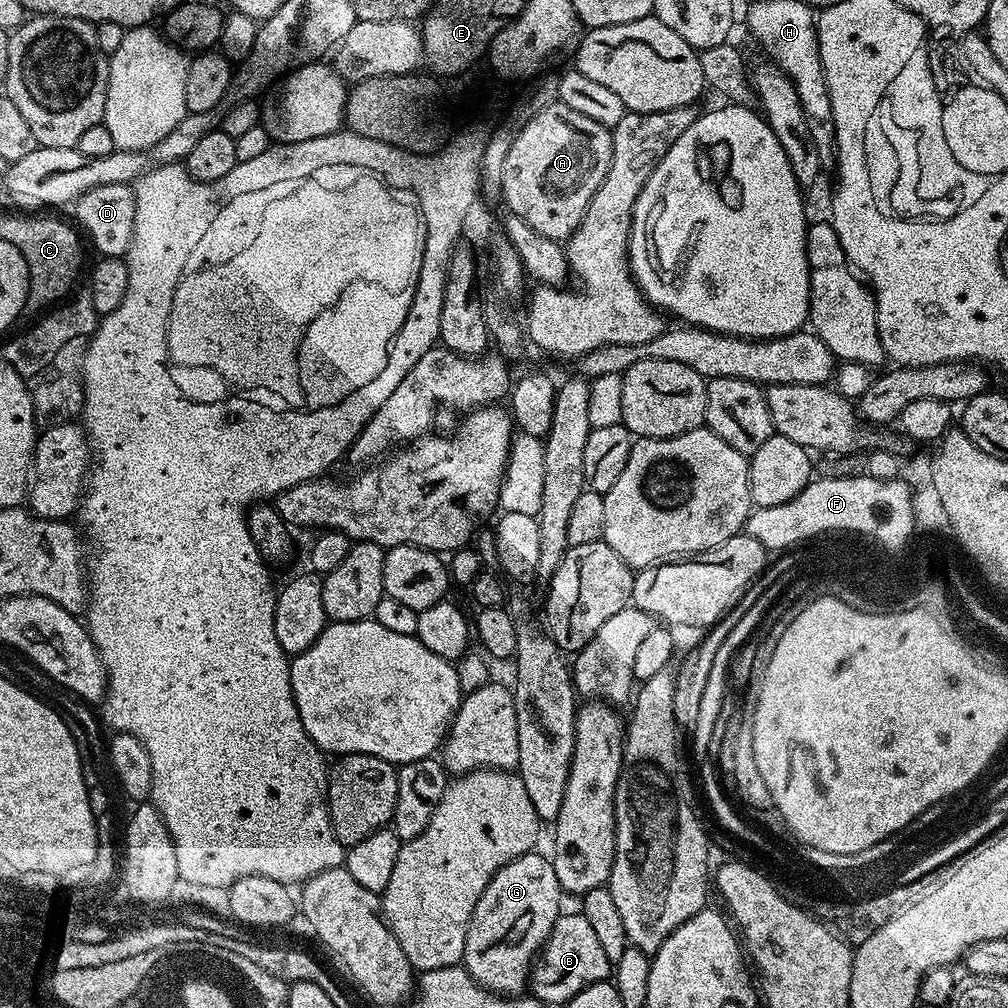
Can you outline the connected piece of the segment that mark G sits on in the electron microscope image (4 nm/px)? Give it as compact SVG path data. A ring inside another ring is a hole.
M533 850L522 854L518 858L514 858L510 862L506 862L506 866L502 866L494 874L494 878L490 878L490 882L486 886L486 890L482 890L482 898L478 898L478 906L474 906L474 914L470 918L470 926L466 930L466 946L464 947L464 959L462 967L476 979L476 983L480 984L488 992L494 992L498 996L507 996L515 998L525 991L530 984L530 969L540 951L543 948L546 938L552 932L554 922L562 915L560 908L560 899L562 893L560 891L560 883L558 882L558 874L554 874L554 866L551 859L547 855L543 856L540 850Z

